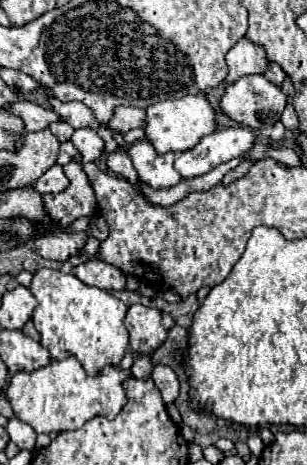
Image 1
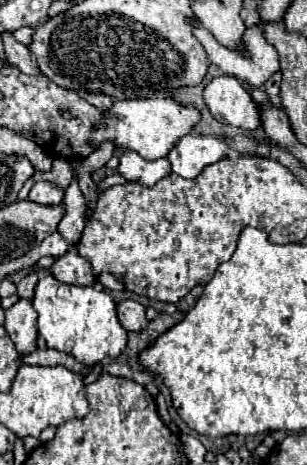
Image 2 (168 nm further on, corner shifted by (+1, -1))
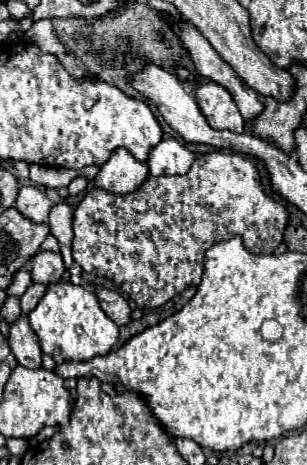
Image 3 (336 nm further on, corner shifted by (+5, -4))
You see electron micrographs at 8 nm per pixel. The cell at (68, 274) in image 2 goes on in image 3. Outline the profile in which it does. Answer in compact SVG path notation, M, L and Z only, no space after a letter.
M38 252L30 260L30 274L36 284L54 284L62 280L62 274L66 272L66 266L62 262L62 256L56 252Z

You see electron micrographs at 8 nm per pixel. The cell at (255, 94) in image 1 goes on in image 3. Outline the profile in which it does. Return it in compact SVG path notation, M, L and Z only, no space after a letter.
M204 82L196 90L196 102L206 116L208 124L216 130L232 130L232 132L244 132L244 118L240 116L230 92L216 84L216 82Z

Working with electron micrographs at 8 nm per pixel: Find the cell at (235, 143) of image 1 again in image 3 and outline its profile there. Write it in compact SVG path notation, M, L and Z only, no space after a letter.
M166 138L156 148L152 148L148 156L150 176L184 176L188 174L192 160L196 160L196 154L192 150L188 150L174 138Z

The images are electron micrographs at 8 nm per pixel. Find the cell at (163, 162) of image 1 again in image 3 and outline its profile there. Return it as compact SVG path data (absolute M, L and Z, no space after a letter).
M118 148L110 160L100 166L100 172L96 176L96 186L110 190L114 194L126 194L134 192L144 184L148 178L148 168L144 168L144 162L138 162L128 150Z

